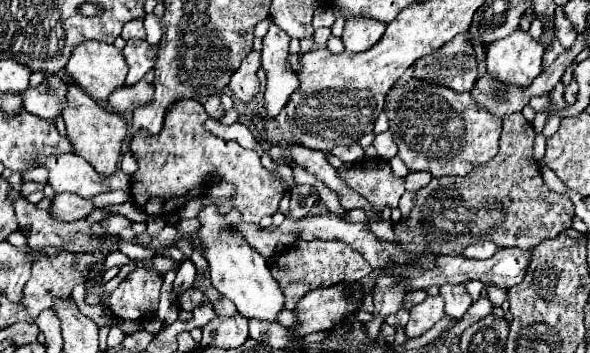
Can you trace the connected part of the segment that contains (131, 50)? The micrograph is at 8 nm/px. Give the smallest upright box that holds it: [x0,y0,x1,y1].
[123,40,157,86]

